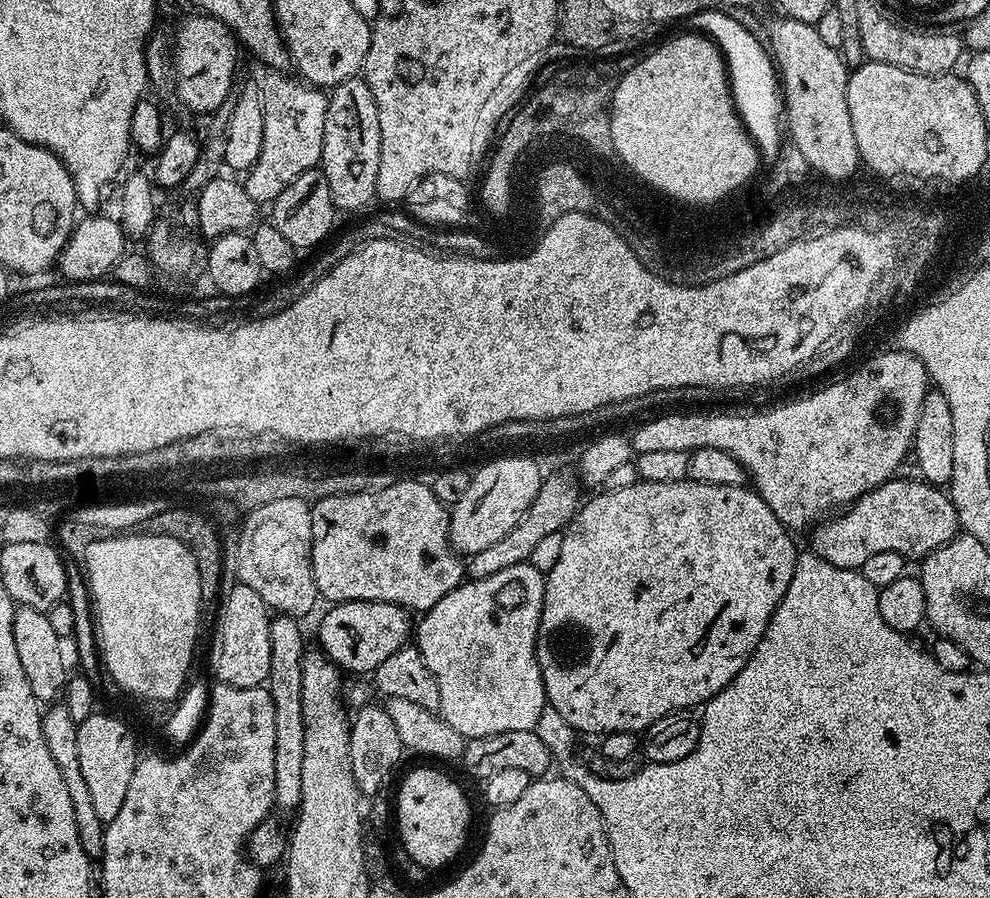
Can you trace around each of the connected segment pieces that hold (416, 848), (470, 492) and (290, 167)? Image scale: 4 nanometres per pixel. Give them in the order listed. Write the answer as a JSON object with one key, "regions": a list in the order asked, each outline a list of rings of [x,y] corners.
{"regions":[[[[416,768],[396,792],[396,828],[400,831],[403,855],[413,865],[440,868],[460,852],[468,836],[468,819],[472,812],[464,792],[444,772],[436,768]]],[[[500,454],[489,464],[484,464],[468,477],[466,491],[456,504],[451,505],[448,517],[448,542],[461,557],[467,558],[478,554],[478,550],[487,550],[493,542],[499,542],[503,536],[510,534],[514,526],[530,510],[530,502],[538,498],[538,490],[542,483],[542,471],[531,460],[528,454]]],[[[268,70],[258,80],[262,98],[262,152],[258,162],[248,169],[242,183],[246,194],[258,206],[271,205],[272,201],[306,170],[317,167],[324,149],[328,96],[319,87],[299,79],[291,80],[283,71]]]]}

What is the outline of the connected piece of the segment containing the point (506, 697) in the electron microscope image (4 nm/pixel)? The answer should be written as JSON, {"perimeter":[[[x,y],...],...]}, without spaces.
{"perimeter":[[[524,561],[500,570],[490,578],[466,580],[417,621],[414,644],[438,684],[438,714],[466,740],[513,730],[534,730],[539,715],[547,707],[545,682],[536,658],[545,579],[531,562]]]}

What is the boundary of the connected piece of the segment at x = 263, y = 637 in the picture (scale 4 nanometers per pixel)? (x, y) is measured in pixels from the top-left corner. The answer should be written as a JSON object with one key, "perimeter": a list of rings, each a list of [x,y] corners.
{"perimeter":[[[237,582],[232,586],[218,604],[220,613],[212,636],[212,672],[221,684],[259,688],[270,674],[270,609],[257,591]]]}

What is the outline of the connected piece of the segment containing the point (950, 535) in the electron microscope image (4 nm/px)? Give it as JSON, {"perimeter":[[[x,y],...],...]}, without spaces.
{"perimeter":[[[893,478],[882,486],[862,494],[854,503],[843,509],[839,514],[833,514],[817,523],[811,529],[811,551],[821,556],[839,568],[855,568],[857,570],[874,554],[882,554],[882,550],[894,550],[902,554],[909,561],[923,561],[934,550],[938,550],[946,542],[950,542],[958,535],[960,519],[952,505],[952,497],[943,487],[925,482],[923,479],[900,480]]]}

